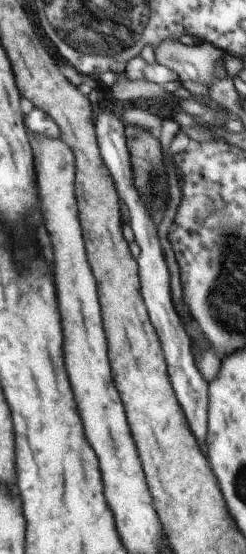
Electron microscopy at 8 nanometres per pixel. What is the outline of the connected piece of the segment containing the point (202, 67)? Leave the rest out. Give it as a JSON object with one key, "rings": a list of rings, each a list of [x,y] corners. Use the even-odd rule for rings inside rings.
{"rings":[[[167,38],[154,49],[155,62],[173,71],[181,81],[190,80],[212,86],[216,49],[212,44],[187,45],[184,40]]]}

